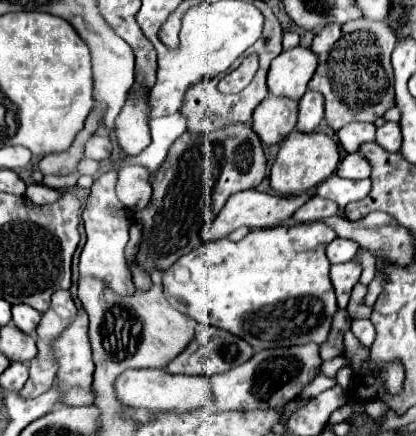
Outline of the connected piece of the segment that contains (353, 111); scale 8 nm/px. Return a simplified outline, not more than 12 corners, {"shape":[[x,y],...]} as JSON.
{"shape":[[329,24],[309,90],[335,132],[395,106],[389,24]]}

